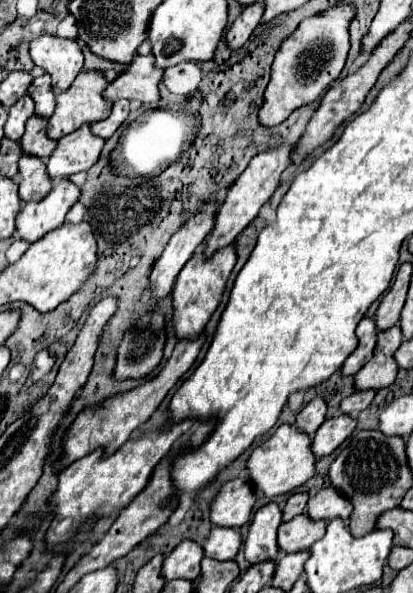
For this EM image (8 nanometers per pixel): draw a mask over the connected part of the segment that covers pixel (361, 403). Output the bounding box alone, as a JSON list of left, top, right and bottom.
[341,389,375,417]

